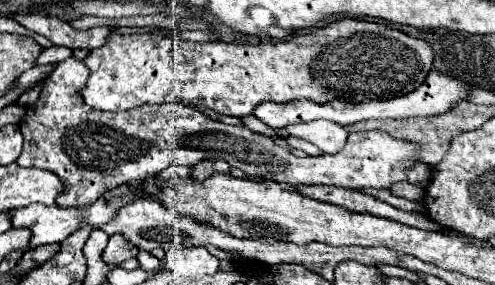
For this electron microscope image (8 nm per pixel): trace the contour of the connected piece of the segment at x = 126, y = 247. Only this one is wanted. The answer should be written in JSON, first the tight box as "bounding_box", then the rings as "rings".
{"bounding_box":[104,235,138,267],"rings":[[[112,235],[104,249],[104,263],[112,263],[114,267],[118,267],[122,261],[136,255],[138,255],[138,249],[132,247],[128,241],[124,241],[122,235]]]}

